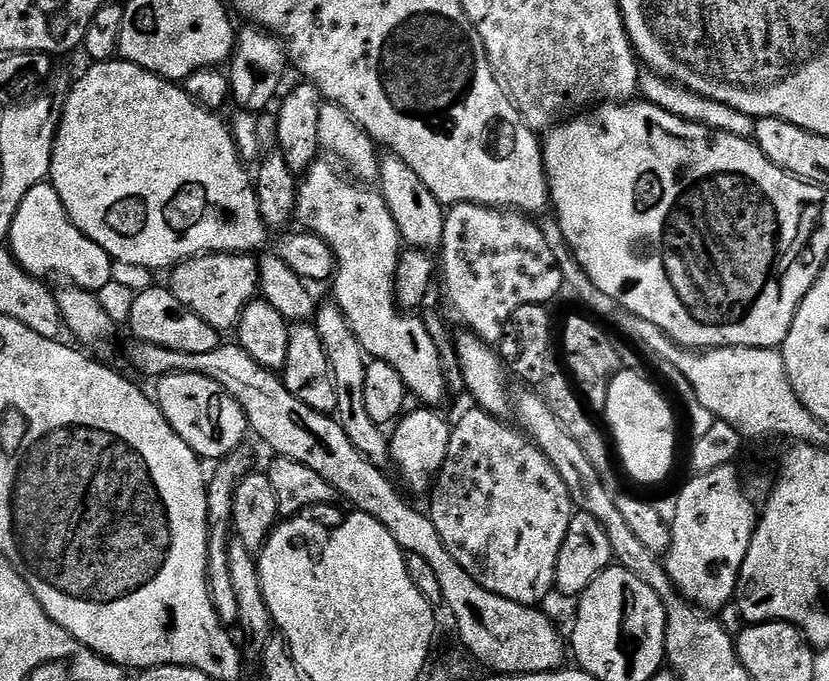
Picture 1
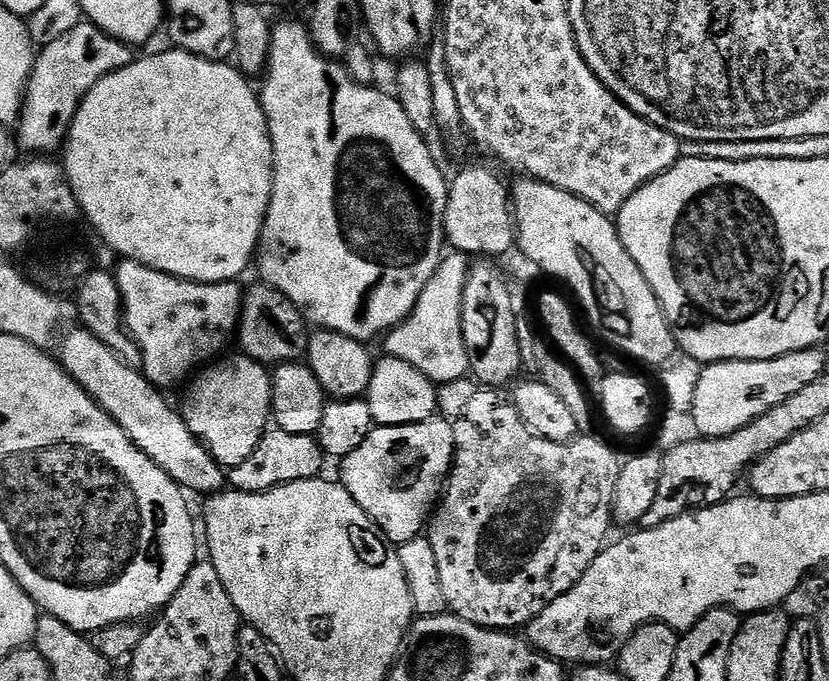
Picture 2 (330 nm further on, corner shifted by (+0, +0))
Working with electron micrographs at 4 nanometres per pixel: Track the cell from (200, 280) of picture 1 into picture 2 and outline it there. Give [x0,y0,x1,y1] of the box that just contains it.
[238,282,309,366]

